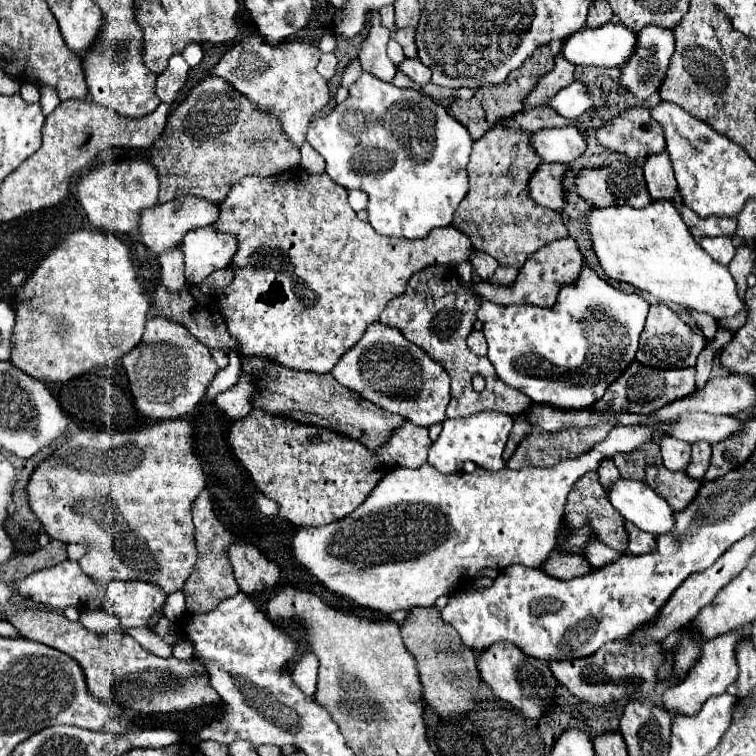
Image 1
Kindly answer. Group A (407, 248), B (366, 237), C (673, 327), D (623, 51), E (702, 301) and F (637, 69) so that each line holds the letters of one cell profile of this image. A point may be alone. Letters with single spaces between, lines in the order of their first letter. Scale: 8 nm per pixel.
A B
C
D
E
F

